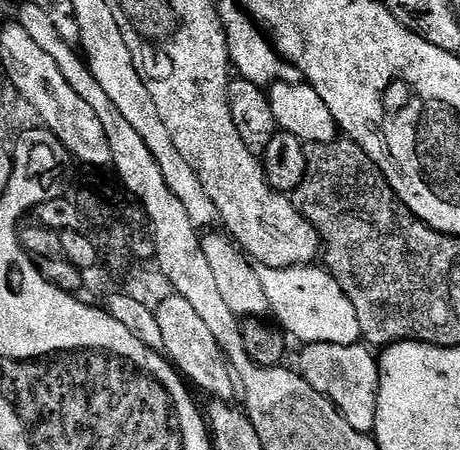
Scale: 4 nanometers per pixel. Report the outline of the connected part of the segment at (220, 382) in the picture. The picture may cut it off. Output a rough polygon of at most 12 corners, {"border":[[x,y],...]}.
{"border":[[171,294],[156,314],[165,358],[218,401],[236,376],[208,325]]}

